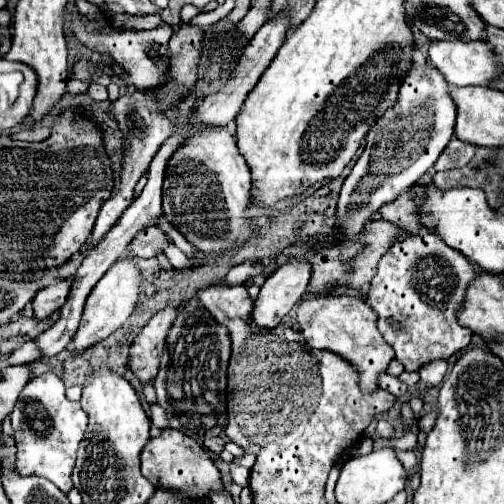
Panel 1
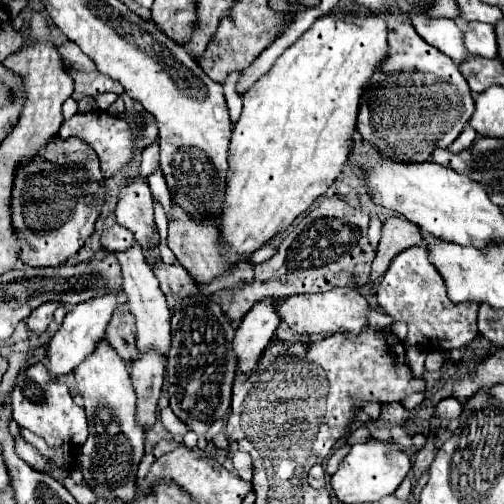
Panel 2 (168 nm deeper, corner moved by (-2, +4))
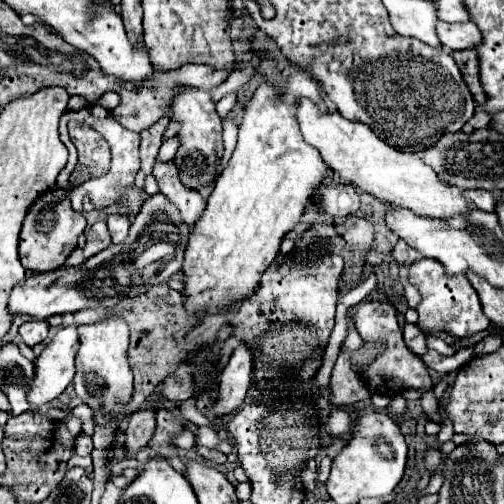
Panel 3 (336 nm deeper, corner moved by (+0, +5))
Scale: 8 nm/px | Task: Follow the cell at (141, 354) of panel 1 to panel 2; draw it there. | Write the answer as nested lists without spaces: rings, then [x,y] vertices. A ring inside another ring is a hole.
[[[141,351],[139,359],[131,363],[131,383],[137,391],[137,423],[143,427],[151,427],[155,423],[163,375],[165,357],[159,351]]]

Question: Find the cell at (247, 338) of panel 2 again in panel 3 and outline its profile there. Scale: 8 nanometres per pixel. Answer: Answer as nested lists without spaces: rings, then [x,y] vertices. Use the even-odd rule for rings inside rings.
[[[239,344],[229,364],[221,372],[219,396],[213,404],[213,418],[233,416],[233,412],[237,412],[245,404],[247,390],[251,384],[251,372],[253,372],[251,352],[247,346]]]

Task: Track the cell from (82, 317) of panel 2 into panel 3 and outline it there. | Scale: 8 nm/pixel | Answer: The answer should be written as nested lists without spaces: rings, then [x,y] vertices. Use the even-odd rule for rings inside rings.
[[[77,326],[61,328],[35,360],[35,380],[31,382],[31,404],[43,406],[65,392],[75,374],[75,354],[79,350]]]

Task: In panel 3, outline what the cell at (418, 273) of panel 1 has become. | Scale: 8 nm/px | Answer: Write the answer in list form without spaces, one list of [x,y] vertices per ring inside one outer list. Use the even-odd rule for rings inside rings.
[[[423,258],[411,264],[409,278],[411,278],[411,284],[419,288],[423,298],[417,308],[419,328],[431,330],[431,332],[447,330],[455,338],[469,338],[489,328],[491,322],[485,320],[487,316],[483,316],[479,296],[465,276],[447,276],[447,272],[443,272],[443,264],[437,264],[437,260],[431,260],[431,258]]]

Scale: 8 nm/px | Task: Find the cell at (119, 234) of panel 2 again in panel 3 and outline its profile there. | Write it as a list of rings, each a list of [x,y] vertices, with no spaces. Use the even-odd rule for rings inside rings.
[[[97,222],[97,224],[93,224],[91,228],[87,228],[87,230],[85,230],[85,240],[87,240],[87,244],[85,244],[85,248],[83,248],[85,260],[91,258],[91,256],[95,256],[97,252],[109,248],[111,236],[109,236],[107,224],[105,224],[105,222]]]

